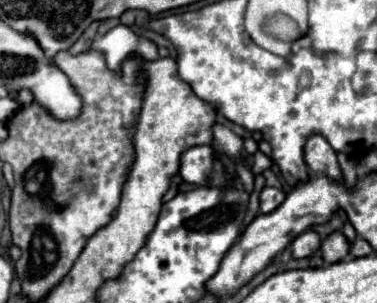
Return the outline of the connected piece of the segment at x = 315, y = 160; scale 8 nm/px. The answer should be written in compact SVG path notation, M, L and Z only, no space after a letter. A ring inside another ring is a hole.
M310 135L304 145L304 161L312 173L328 175L336 181L342 181L342 171L336 159L336 151L322 135Z

